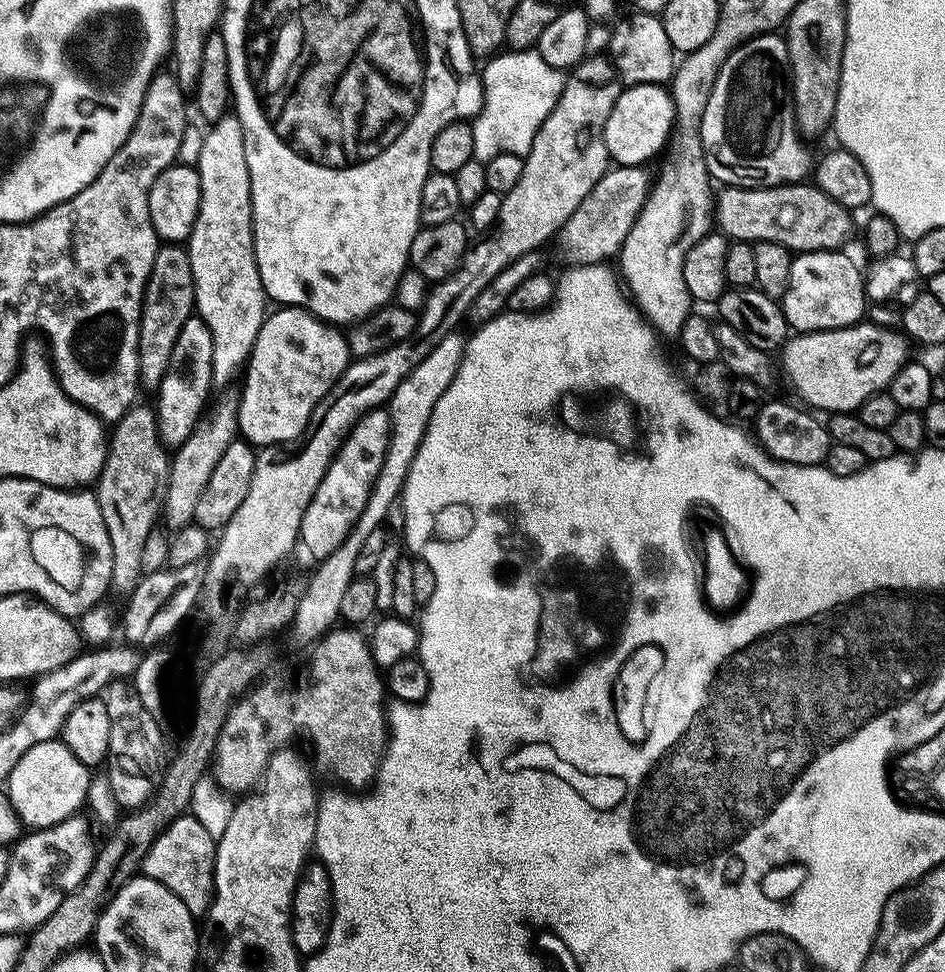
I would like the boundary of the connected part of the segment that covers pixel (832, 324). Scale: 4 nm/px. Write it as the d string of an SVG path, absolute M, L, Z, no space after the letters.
M844 250L801 252L793 259L790 266L790 286L782 301L789 329L797 333L821 332L850 328L865 319L865 273L846 253Z

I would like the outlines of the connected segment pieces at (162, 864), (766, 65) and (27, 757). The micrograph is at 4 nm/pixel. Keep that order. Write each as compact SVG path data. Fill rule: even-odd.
M190 814L180 816L150 846L142 865L143 875L162 882L166 890L178 894L192 916L207 917L216 887L216 842L217 837L211 836L202 822Z
M769 34L740 44L716 75L710 102L706 102L706 114L702 114L702 146L709 176L734 188L801 183L814 164L802 143L796 131L796 110L792 107L787 39Z
M57 738L38 742L38 746L26 750L26 754L18 758L18 766L10 770L6 781L6 795L25 829L49 828L77 815L85 807L92 781L88 767L74 758L63 739Z

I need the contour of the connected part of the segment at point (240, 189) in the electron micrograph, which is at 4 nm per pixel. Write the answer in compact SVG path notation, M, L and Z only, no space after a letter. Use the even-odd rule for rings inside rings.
M235 114L215 121L205 131L202 154L194 167L200 174L200 205L194 230L186 241L196 295L194 312L206 322L214 342L212 383L226 386L234 376L239 377L247 365L266 315L266 297L254 254L246 142L240 119Z

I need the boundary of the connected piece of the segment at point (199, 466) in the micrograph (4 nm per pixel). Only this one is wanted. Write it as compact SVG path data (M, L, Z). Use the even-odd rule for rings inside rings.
M225 387L221 391L224 393L207 405L204 415L194 426L190 438L186 438L186 442L182 442L171 457L168 465L168 489L164 495L162 509L163 523L168 523L169 529L185 528L187 524L193 523L194 506L198 503L198 498L202 498L202 490L206 490L206 482L210 482L210 474L214 474L214 466L218 466L226 446L230 446L230 442L238 438L240 392L233 388Z

